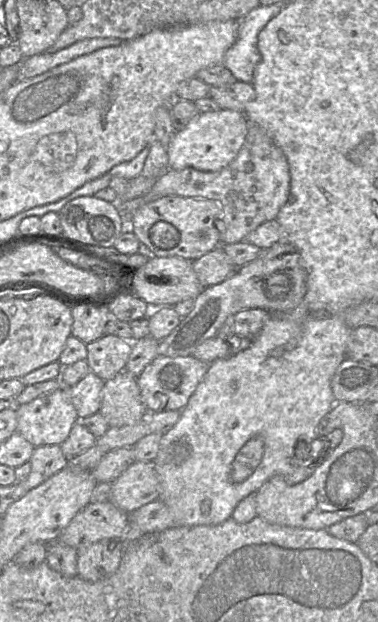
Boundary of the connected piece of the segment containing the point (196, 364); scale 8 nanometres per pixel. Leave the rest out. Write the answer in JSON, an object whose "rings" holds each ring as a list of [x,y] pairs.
{"rings":[[[157,356],[137,377],[148,413],[181,411],[208,370],[209,364],[195,357]]]}

